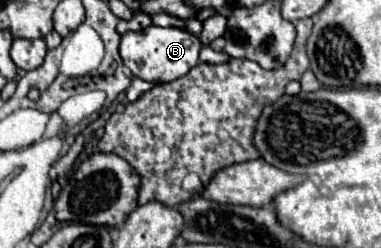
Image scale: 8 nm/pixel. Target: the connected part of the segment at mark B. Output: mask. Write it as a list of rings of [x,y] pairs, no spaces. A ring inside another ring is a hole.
[[[149,25],[143,31],[129,31],[121,37],[121,57],[125,67],[131,69],[135,77],[149,83],[169,83],[187,75],[199,63],[201,41],[197,35],[179,27],[157,27]]]

